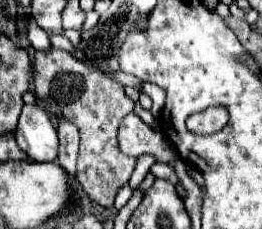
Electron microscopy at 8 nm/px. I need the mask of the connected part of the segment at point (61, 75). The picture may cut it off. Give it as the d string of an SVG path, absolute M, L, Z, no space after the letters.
M61 49L35 51L33 85L35 97L49 113L67 117L79 127L81 145L75 179L81 183L83 191L91 200L103 207L113 206L119 187L128 183L137 165L137 159L121 153L117 143L117 129L123 117L133 111L135 103L125 95L121 83Z

